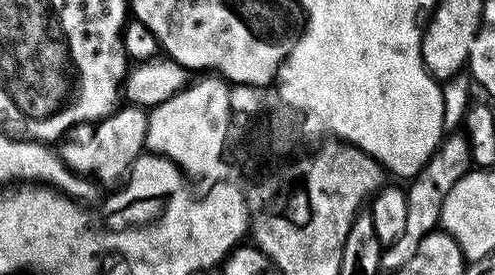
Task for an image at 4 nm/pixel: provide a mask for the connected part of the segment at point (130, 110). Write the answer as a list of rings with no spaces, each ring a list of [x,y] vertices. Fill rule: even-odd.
[[[130,103],[116,108],[115,112],[110,113],[108,117],[94,122],[92,129],[95,130],[92,131],[91,138],[81,142],[72,151],[70,164],[80,174],[90,175],[96,182],[99,180],[103,185],[118,186],[130,173],[131,164],[144,152],[147,115],[146,108],[140,108],[138,105]],[[87,173],[92,173],[92,175]]]

